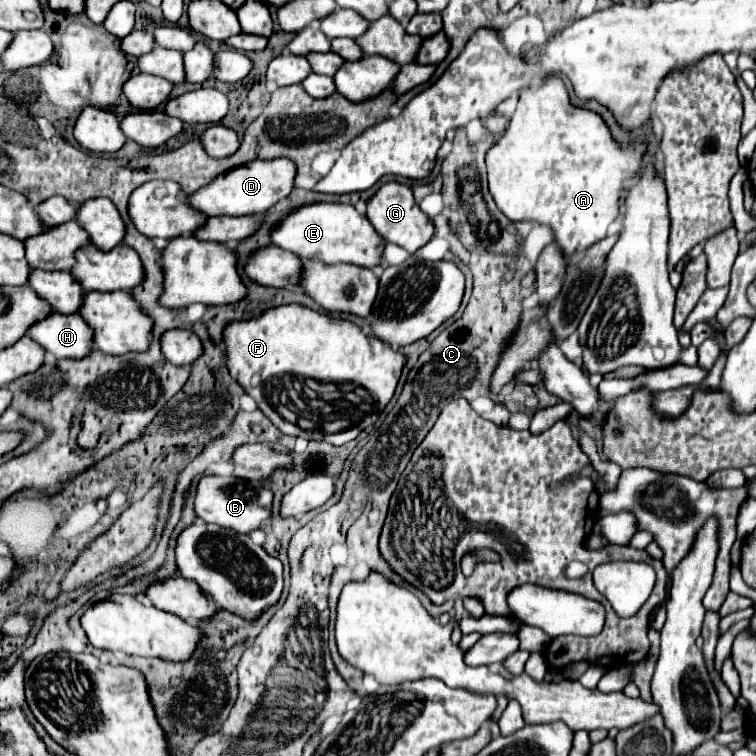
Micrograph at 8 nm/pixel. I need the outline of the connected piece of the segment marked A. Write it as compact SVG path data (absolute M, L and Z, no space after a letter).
M552 76L546 78L540 88L526 88L520 92L518 108L504 136L486 154L488 186L496 206L508 220L534 220L540 224L548 224L554 232L556 244L562 248L564 256L570 258L574 254L582 254L606 236L610 222L614 222L614 218L618 216L622 182L638 174L638 170L642 168L642 154L644 146L618 146L600 116L588 110L574 108L570 104L564 82Z

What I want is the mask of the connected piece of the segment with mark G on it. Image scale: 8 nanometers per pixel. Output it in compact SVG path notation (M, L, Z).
M386 182L378 188L378 192L366 202L368 206L368 220L372 222L374 230L378 230L380 236L386 238L386 242L394 242L398 246L402 246L404 250L408 250L410 254L414 254L418 248L422 248L434 234L434 226L432 220L416 206L414 196L410 186L402 184L402 182Z

